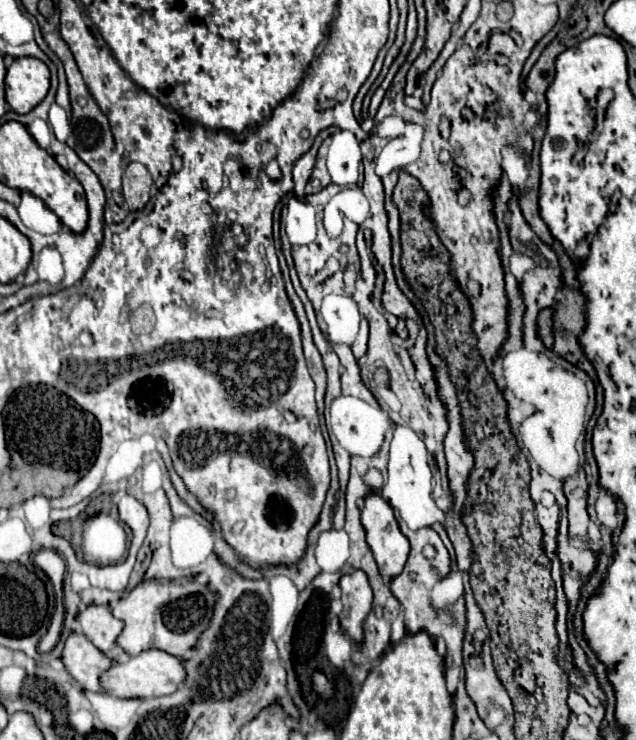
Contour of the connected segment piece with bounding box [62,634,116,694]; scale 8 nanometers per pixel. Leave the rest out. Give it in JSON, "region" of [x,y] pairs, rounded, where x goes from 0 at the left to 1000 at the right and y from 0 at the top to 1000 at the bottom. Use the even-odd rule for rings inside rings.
{"region":[[[110,857],[97,881],[101,897],[110,908],[110,914],[132,927],[132,932],[142,935],[164,935],[164,927],[157,924],[157,914],[182,897],[176,889],[170,889],[164,881],[157,881],[132,857]]]}

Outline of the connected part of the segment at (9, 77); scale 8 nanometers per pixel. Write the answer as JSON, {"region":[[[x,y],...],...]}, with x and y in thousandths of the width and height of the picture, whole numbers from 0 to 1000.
{"region":[[[22,78],[9,100],[9,135],[19,149],[41,154],[63,141],[79,119],[79,95],[66,81]]]}

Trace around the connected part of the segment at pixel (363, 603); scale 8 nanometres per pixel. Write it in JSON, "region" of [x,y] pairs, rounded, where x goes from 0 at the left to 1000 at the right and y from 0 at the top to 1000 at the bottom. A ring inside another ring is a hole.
{"region":[[[553,770],[550,776],[538,776],[535,781],[538,795],[538,827],[535,827],[535,846],[544,857],[566,868],[569,865],[569,838],[582,827],[585,819],[585,795],[579,789],[579,778],[566,770]]]}

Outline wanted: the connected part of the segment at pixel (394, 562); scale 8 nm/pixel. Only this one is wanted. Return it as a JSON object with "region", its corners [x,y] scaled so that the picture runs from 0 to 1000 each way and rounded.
{"region":[[[582,665],[572,673],[569,708],[575,714],[575,730],[604,778],[604,786],[613,786],[632,773],[645,735],[626,711],[619,686],[601,673],[601,668]]]}

